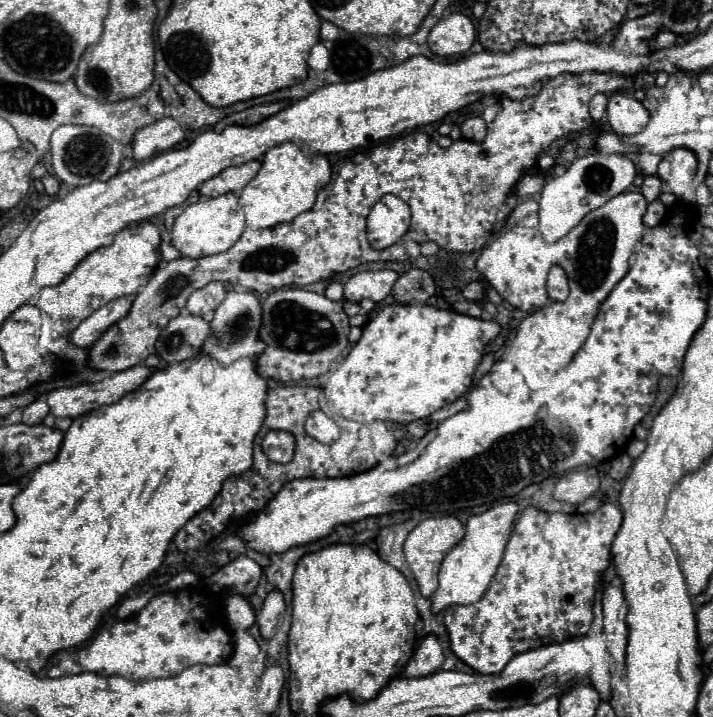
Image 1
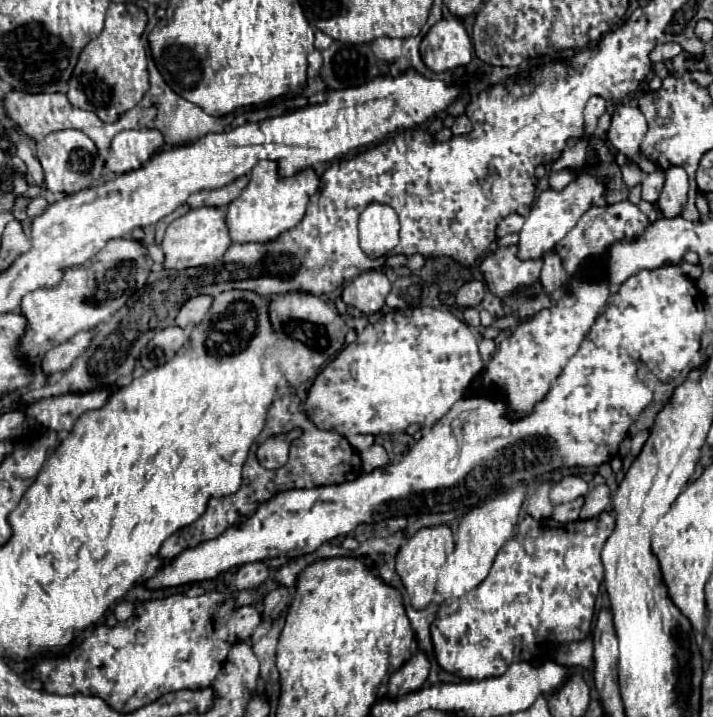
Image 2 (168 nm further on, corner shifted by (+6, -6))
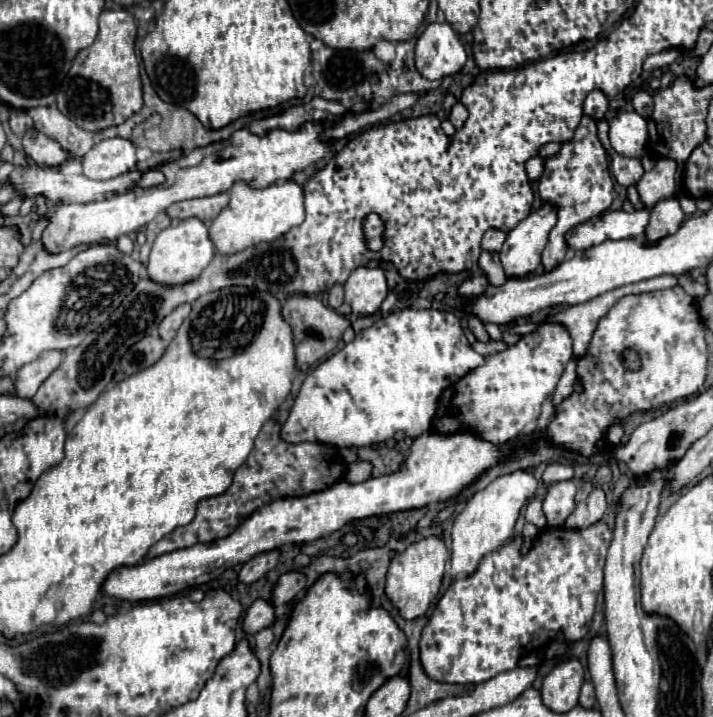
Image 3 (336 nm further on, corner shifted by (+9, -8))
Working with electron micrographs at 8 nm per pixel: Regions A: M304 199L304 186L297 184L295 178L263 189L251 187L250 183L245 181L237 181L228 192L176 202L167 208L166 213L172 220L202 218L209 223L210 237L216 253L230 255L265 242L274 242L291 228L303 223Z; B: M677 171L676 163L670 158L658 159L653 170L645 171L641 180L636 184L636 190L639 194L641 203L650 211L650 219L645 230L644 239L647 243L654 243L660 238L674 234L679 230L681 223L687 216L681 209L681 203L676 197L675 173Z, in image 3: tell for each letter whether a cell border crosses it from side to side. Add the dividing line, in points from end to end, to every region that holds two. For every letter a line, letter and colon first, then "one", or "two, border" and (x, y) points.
A: two, border (228, 192), (228, 201), (209, 223)
B: two, border (675, 195), (663, 197), (650, 211)

